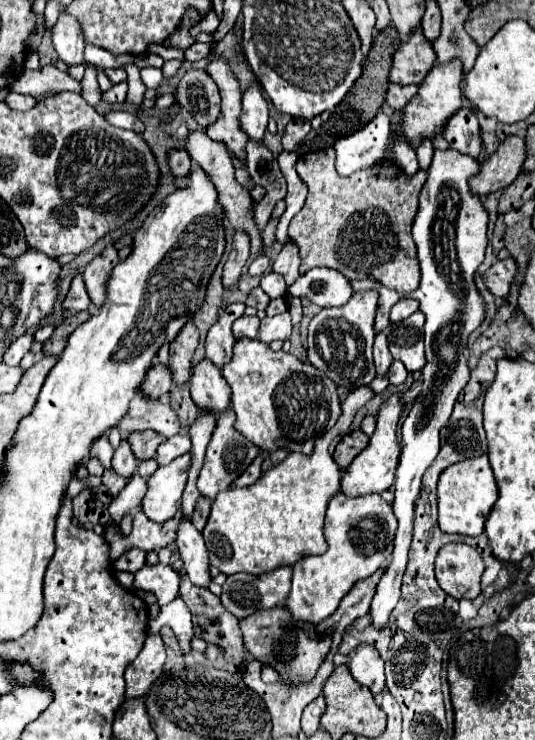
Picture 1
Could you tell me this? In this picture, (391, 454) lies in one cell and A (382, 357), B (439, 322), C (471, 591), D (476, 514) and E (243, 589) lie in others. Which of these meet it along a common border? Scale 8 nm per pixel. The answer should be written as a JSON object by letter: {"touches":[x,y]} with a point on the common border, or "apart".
{"A":"apart","B":{"touches":[397,462]},"C":"apart","D":"apart","E":"apart"}

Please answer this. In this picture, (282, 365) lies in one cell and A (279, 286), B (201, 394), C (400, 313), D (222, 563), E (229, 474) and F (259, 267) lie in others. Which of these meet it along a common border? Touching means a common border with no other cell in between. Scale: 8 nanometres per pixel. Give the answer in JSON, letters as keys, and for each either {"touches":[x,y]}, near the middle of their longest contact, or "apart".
{"A":"apart","B":{"touches":[227,385]},"C":"apart","D":{"touches":[319,437]},"E":{"touches":[242,433]},"F":"apart"}

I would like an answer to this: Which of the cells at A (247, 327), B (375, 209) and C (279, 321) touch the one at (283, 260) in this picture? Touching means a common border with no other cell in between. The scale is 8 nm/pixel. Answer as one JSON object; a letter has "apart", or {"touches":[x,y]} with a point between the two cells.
{"A":"apart","B":{"touches":[298,254]},"C":"apart"}

